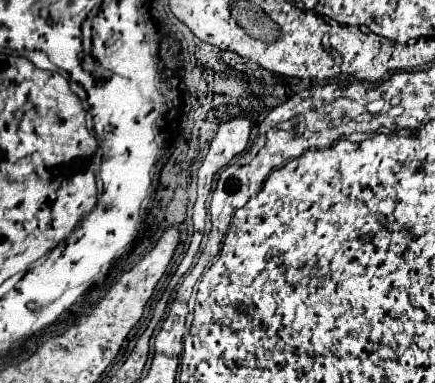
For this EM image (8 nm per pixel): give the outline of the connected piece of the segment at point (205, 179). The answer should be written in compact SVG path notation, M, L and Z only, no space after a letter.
M233 118L225 124L221 124L217 136L213 138L209 154L205 156L205 160L197 172L197 200L193 206L195 234L191 236L191 244L189 244L189 250L183 260L193 260L193 256L199 250L199 244L201 244L199 230L203 230L203 226L205 226L205 200L211 192L213 176L225 164L229 164L231 158L235 158L237 154L241 154L245 150L245 146L249 144L249 132L251 132L251 122L247 118Z

